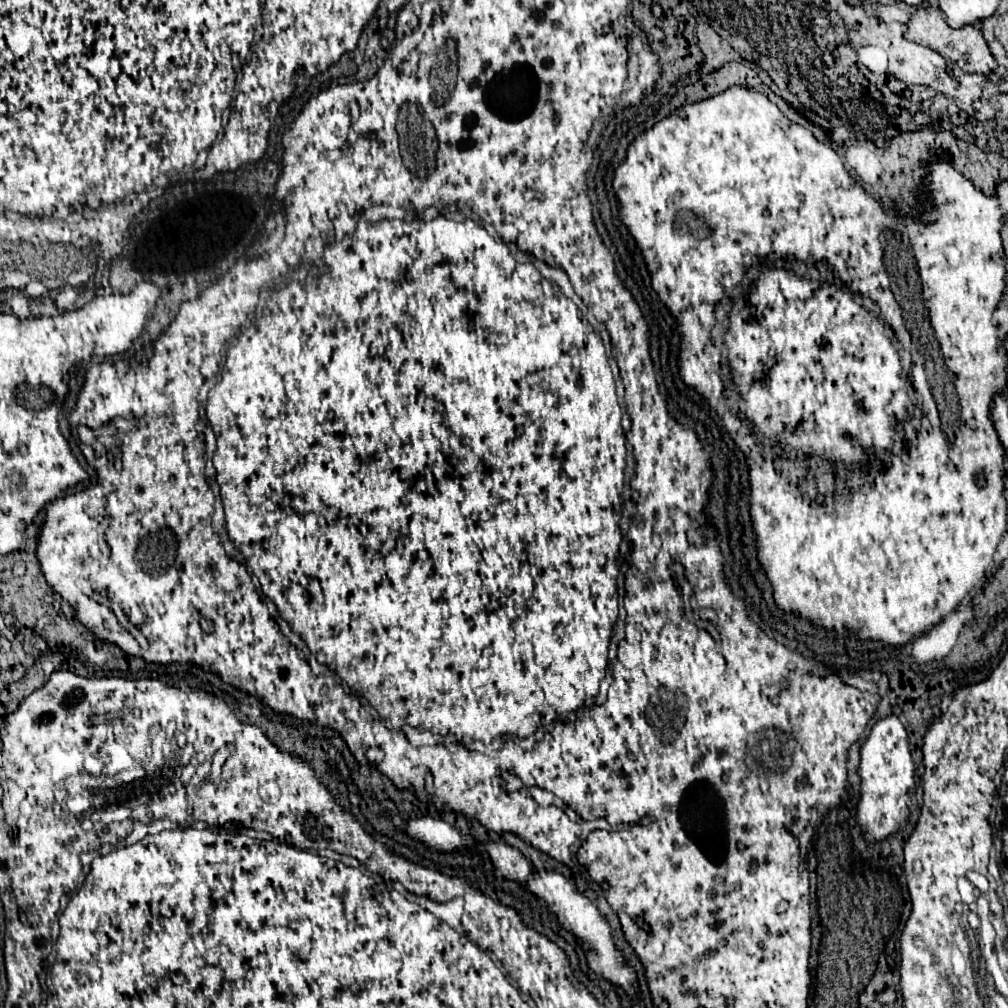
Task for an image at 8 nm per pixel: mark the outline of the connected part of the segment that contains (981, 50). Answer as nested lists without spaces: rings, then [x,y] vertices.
[[[918,6],[916,12],[912,14],[912,20],[906,26],[904,36],[912,42],[924,44],[928,48],[932,48],[934,52],[938,52],[940,56],[944,56],[946,60],[956,62],[964,72],[976,72],[976,74],[990,74],[996,68],[996,60],[990,54],[982,32],[976,26],[964,26],[964,28],[950,28],[944,22],[944,14],[940,12],[940,8],[932,8],[932,6]]]

